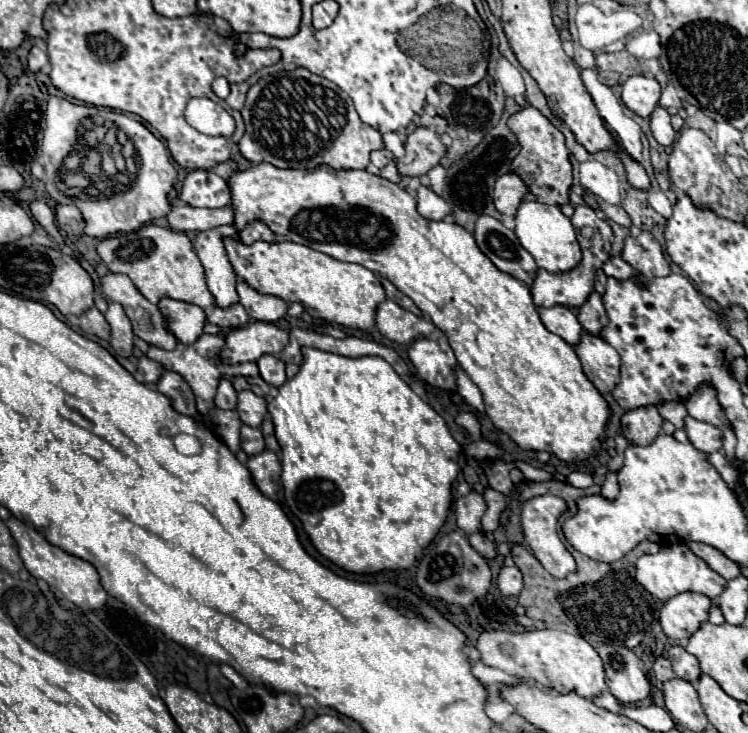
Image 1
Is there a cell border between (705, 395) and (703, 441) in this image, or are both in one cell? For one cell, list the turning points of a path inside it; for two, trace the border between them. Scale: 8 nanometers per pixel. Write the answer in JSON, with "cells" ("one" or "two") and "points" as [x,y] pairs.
{"cells":"two","points":[[687,415],[721,428],[724,437],[723,451]]}

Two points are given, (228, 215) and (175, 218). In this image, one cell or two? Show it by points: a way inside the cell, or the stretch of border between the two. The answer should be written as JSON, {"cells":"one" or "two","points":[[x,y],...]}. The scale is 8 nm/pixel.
{"cells":"one","points":[[176,213]]}

